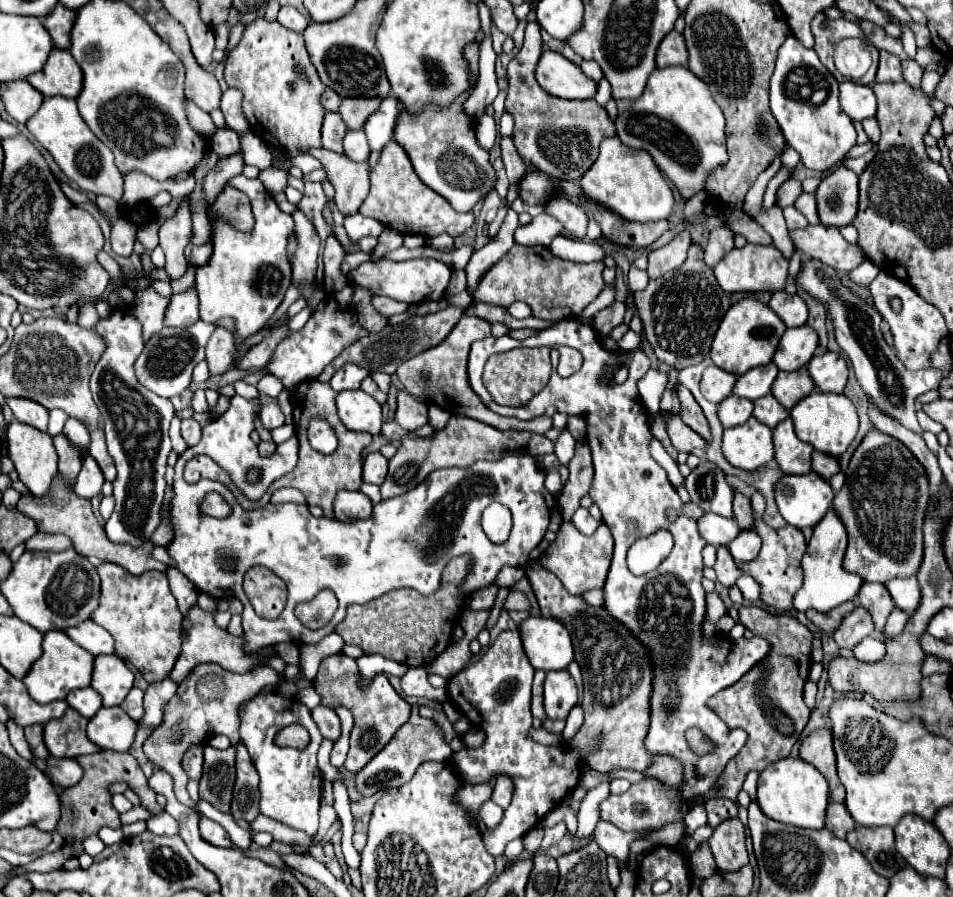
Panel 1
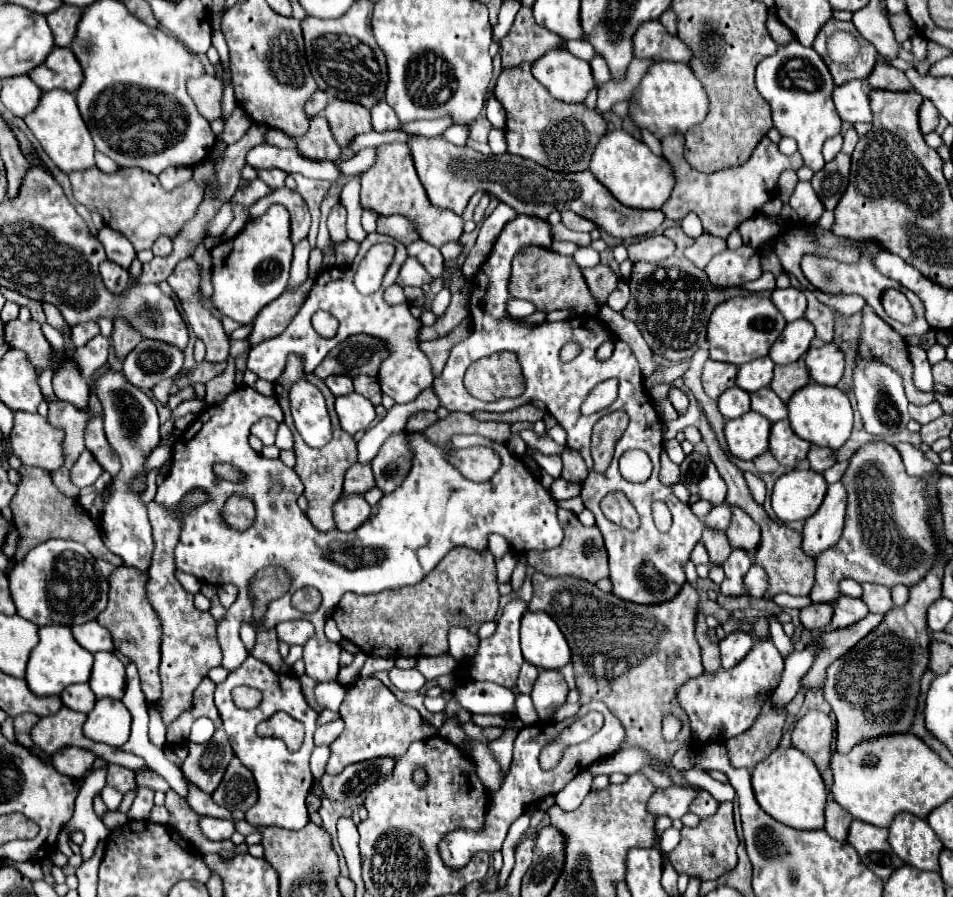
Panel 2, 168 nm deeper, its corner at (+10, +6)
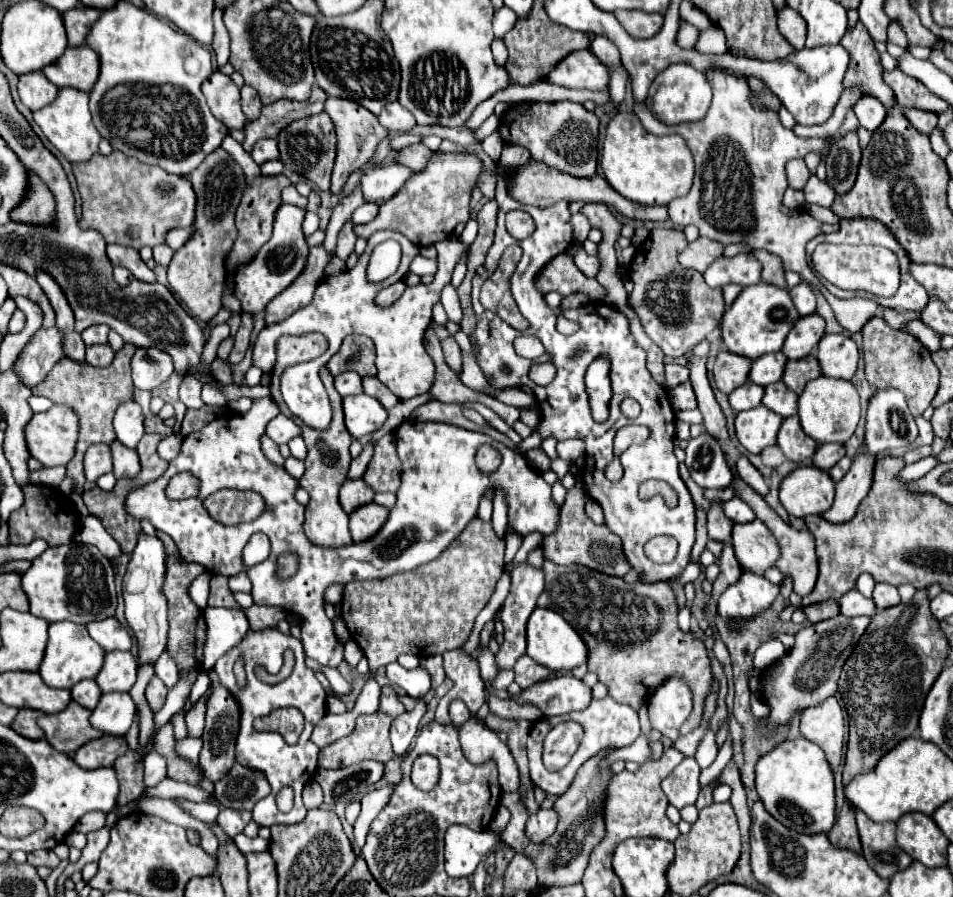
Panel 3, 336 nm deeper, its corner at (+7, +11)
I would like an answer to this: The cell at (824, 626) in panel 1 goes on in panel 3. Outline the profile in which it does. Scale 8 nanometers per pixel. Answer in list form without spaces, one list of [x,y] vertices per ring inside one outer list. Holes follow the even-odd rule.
[[[822,601],[822,603],[814,603],[802,609],[808,617],[810,623],[818,623],[818,621],[826,621],[830,617],[836,617],[840,613],[838,601]]]

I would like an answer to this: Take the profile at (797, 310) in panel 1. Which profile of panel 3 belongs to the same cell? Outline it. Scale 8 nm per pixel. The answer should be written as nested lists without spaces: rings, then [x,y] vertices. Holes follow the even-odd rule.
[[[802,281],[794,289],[790,289],[790,297],[792,297],[792,301],[794,301],[800,315],[810,315],[810,313],[816,311],[816,295],[810,289],[808,283]]]

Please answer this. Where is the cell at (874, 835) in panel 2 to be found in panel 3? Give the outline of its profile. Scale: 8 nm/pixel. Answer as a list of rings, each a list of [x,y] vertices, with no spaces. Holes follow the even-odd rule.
[[[856,811],[858,833],[864,849],[864,859],[882,875],[892,879],[898,871],[904,871],[912,859],[896,843],[896,823],[874,823],[864,811]]]

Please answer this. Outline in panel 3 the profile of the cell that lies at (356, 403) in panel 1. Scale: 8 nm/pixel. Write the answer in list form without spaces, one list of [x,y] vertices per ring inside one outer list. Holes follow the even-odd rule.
[[[366,393],[344,397],[344,415],[346,427],[354,439],[362,439],[382,429],[388,419],[388,411]]]

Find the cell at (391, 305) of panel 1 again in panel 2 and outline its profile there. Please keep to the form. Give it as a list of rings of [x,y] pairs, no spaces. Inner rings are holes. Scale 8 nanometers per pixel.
[[[393,284],[393,286],[389,286],[389,288],[385,290],[383,298],[385,298],[385,302],[387,302],[387,304],[391,304],[391,306],[395,306],[395,304],[403,304],[403,302],[405,302],[405,294],[403,294],[403,290],[401,290],[401,288],[397,288],[395,284]]]

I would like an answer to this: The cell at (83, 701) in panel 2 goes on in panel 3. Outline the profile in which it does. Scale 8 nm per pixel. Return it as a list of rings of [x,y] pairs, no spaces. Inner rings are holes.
[[[94,679],[80,681],[70,691],[72,691],[72,699],[76,703],[80,703],[82,707],[86,707],[86,709],[94,709],[98,705],[100,695],[102,695],[102,691],[100,691],[100,687],[98,687],[98,683]]]

